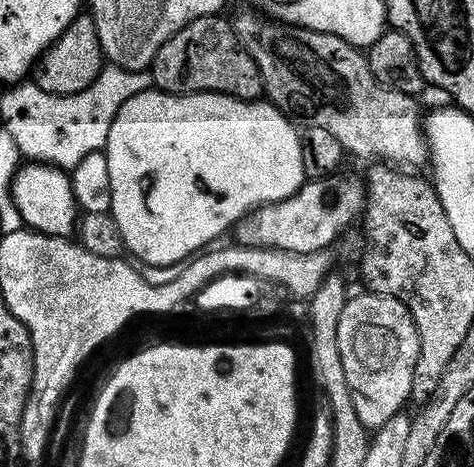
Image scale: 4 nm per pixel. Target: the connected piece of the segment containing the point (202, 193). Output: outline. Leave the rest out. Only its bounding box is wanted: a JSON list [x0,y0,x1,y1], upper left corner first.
[103,90,306,267]

